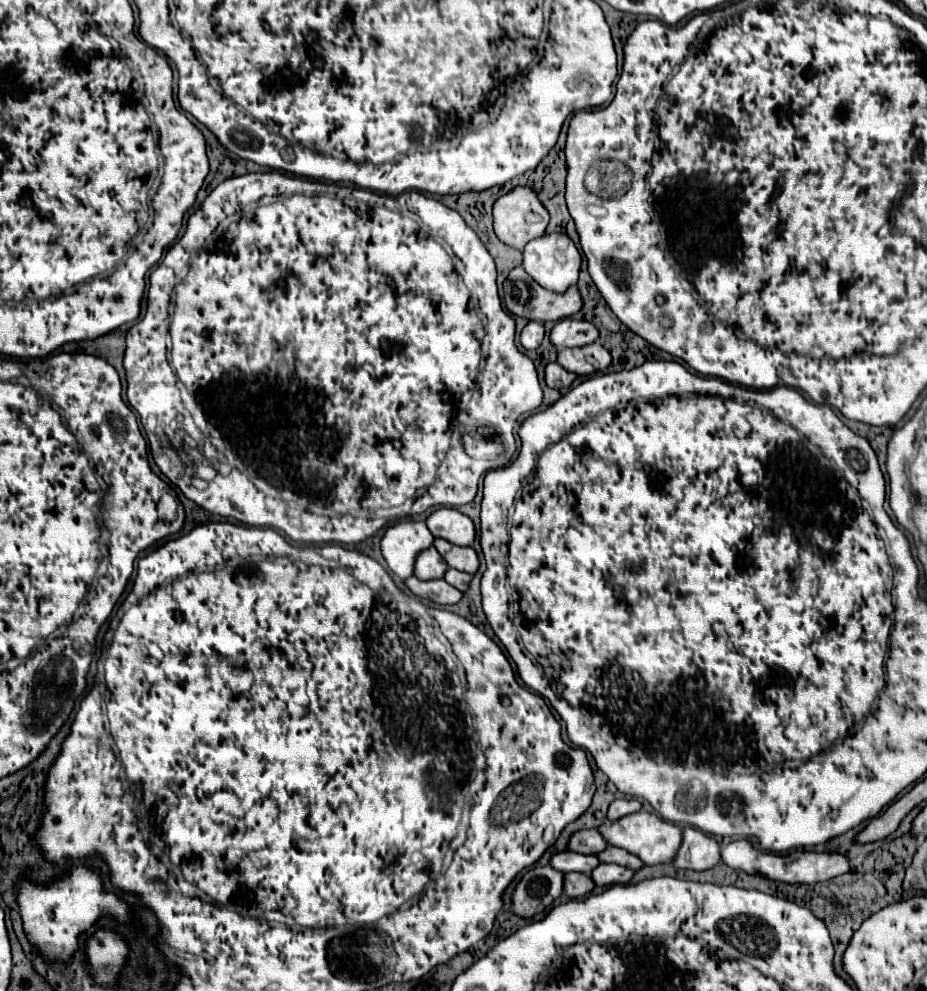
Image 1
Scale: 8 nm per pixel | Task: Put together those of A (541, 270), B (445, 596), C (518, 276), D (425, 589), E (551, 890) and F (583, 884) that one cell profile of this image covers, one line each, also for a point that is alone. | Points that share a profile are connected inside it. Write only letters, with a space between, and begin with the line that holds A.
A
B D
C
E
F

